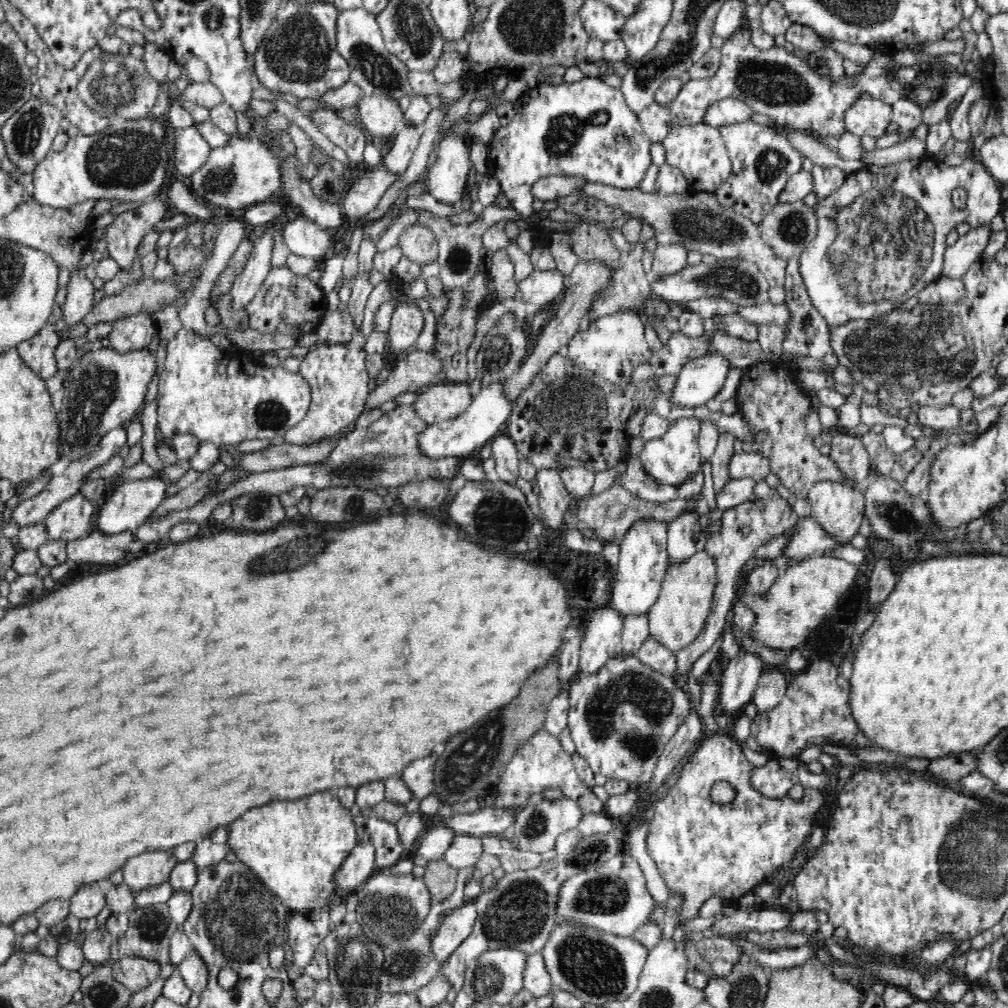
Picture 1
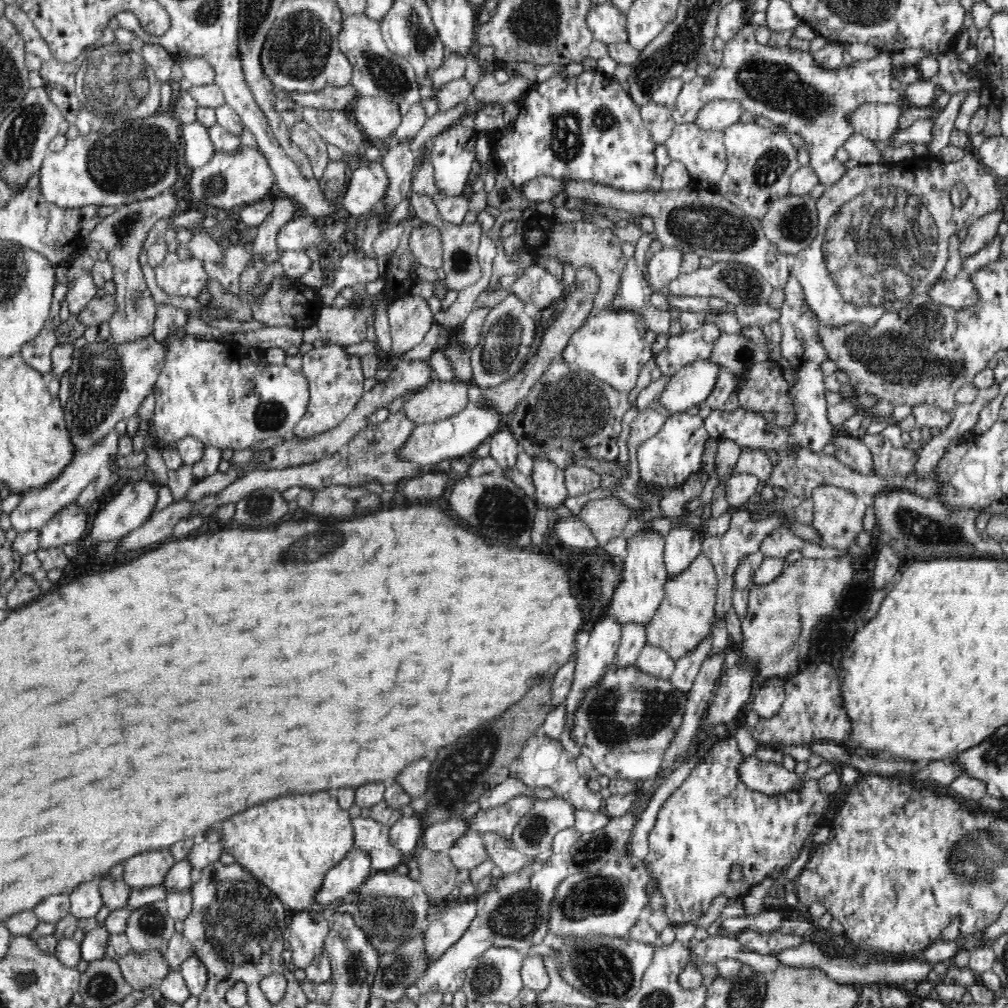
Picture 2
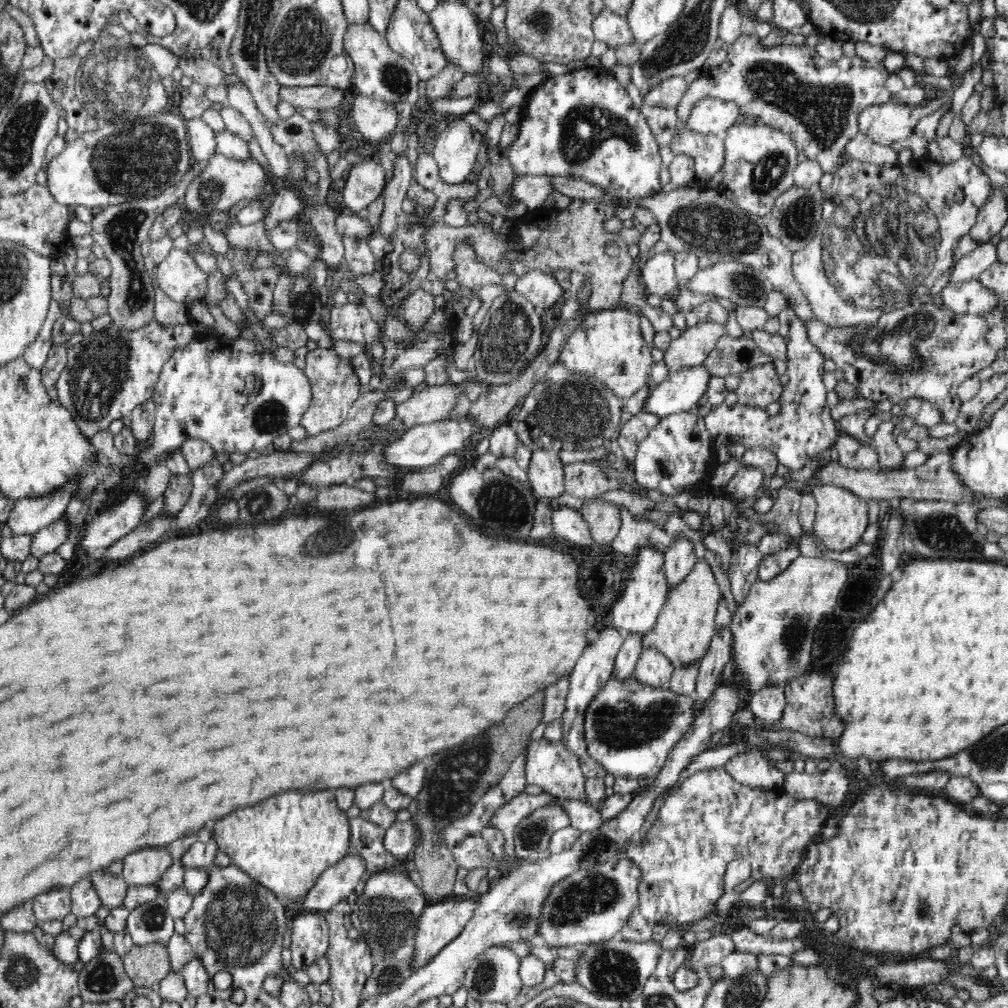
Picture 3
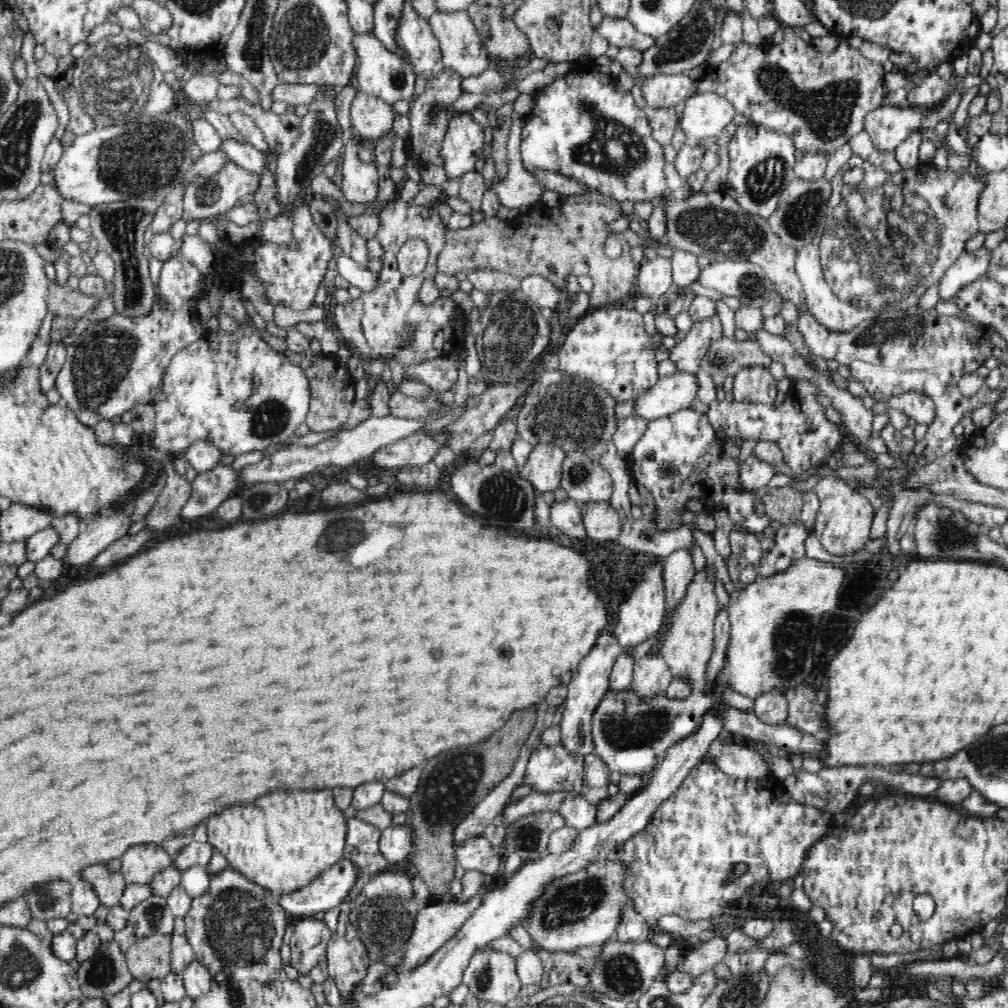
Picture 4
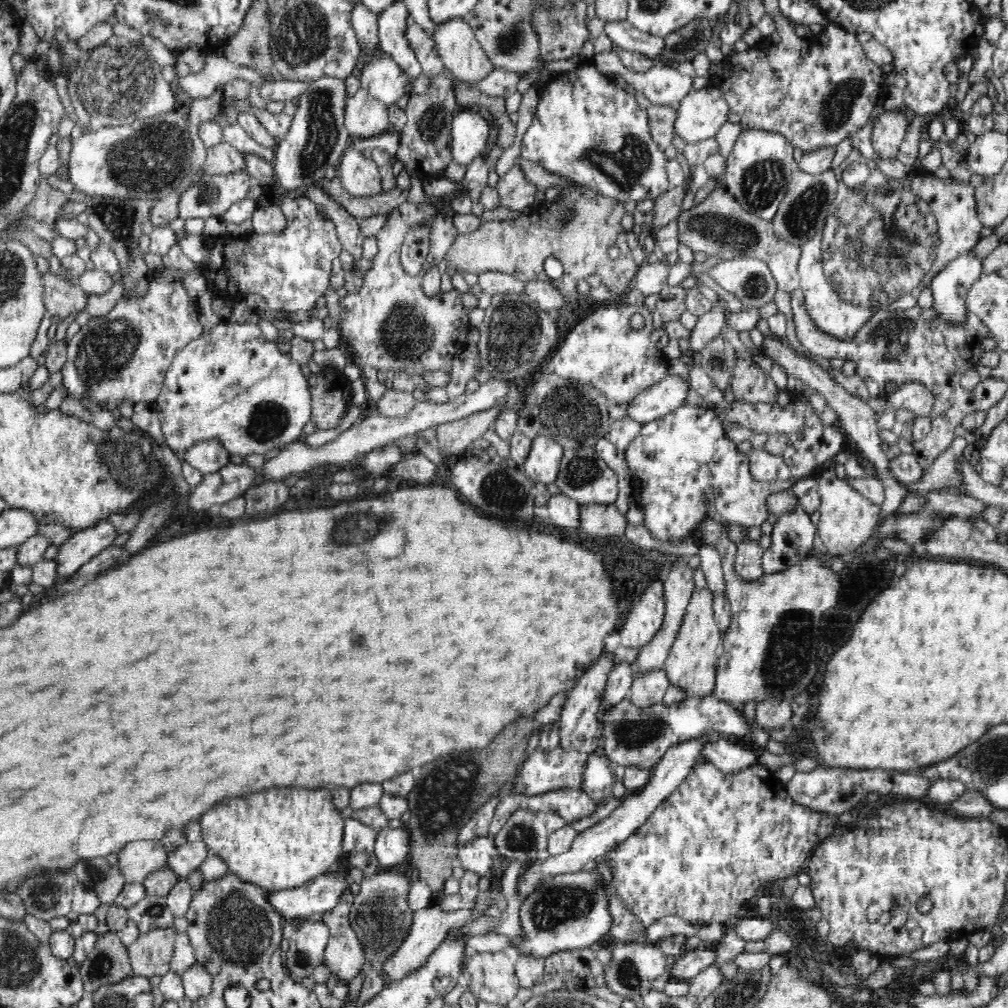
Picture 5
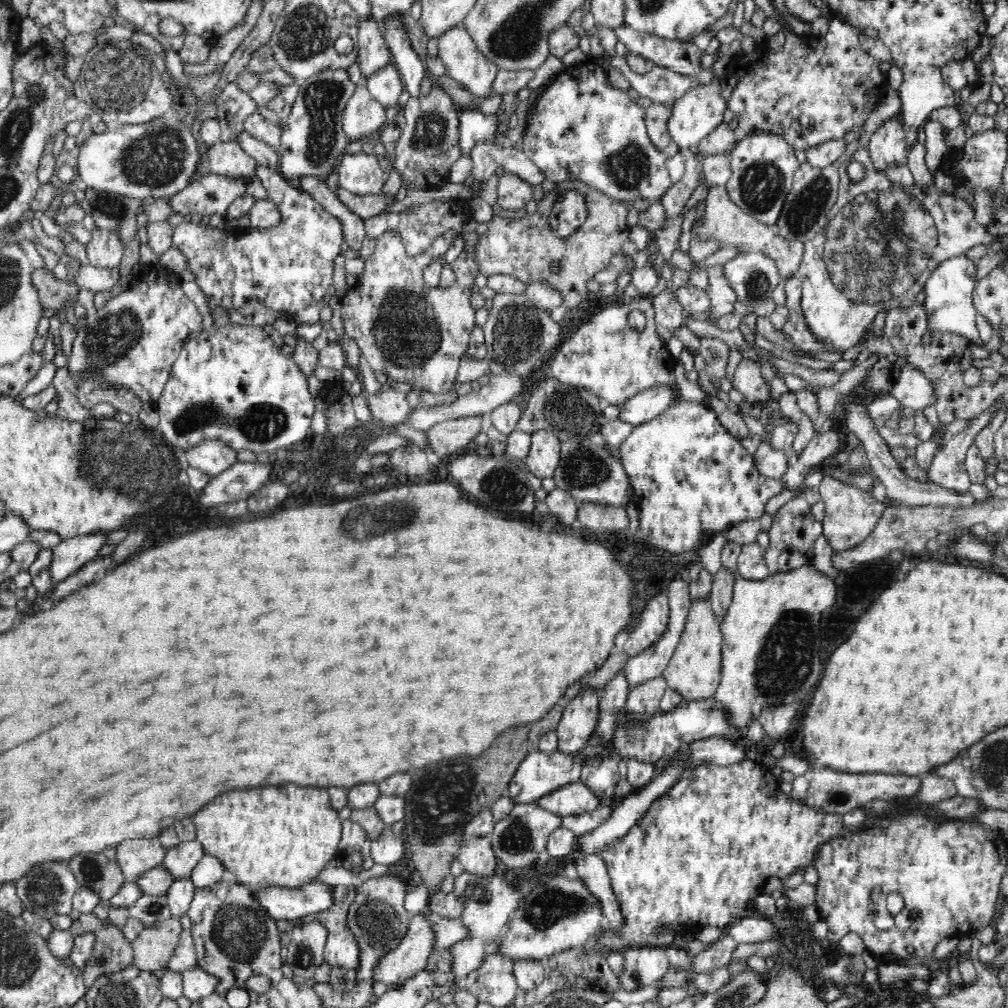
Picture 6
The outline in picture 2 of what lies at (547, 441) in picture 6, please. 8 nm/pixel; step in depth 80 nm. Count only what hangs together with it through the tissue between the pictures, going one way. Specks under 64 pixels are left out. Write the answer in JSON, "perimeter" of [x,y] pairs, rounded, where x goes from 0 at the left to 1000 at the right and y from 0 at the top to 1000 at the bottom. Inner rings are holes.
{"perimeter":[[[542,451],[529,453],[527,468],[532,499],[544,505],[552,505],[563,494],[560,465],[546,457]]]}

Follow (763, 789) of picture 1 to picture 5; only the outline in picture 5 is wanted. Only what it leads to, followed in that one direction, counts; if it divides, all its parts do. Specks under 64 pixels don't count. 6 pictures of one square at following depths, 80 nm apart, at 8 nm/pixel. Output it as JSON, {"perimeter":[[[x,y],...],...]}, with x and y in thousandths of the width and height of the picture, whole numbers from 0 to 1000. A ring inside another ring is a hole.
{"perimeter":[[[702,733],[693,744],[695,756],[703,757],[720,767],[734,766],[736,762],[748,760],[752,752],[746,744],[733,740],[722,734]]]}

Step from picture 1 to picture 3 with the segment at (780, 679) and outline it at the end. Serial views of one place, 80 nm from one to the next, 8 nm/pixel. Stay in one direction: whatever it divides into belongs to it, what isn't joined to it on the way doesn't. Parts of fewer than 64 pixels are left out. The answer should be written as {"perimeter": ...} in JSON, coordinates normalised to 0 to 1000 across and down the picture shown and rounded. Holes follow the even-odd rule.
{"perimeter":[[[762,682],[744,690],[739,701],[744,701],[756,718],[770,720],[777,712],[780,698],[778,684]]]}

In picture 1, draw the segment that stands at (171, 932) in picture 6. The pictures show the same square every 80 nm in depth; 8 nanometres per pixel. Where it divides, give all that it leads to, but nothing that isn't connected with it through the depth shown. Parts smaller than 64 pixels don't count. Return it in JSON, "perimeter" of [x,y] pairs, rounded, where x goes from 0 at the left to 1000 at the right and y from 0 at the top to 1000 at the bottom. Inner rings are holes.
{"perimeter":[[[138,947],[120,950],[114,954],[112,960],[115,971],[131,984],[145,980],[161,967],[160,957],[156,952]]]}

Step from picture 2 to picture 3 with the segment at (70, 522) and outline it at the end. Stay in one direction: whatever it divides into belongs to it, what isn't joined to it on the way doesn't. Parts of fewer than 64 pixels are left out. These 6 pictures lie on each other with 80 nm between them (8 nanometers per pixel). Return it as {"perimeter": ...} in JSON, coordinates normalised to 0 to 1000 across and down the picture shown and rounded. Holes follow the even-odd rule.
{"perimeter":[[[63,514],[52,518],[50,522],[43,524],[31,531],[30,551],[34,554],[42,554],[71,534],[72,526],[63,518]]]}

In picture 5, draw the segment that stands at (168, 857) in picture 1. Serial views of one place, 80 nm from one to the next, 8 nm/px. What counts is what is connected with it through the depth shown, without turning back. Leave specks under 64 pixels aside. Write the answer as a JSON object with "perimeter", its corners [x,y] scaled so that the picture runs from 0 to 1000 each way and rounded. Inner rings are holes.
{"perimeter":[[[160,833],[129,835],[118,843],[116,850],[125,876],[141,876],[148,865],[166,859],[166,846]]]}

